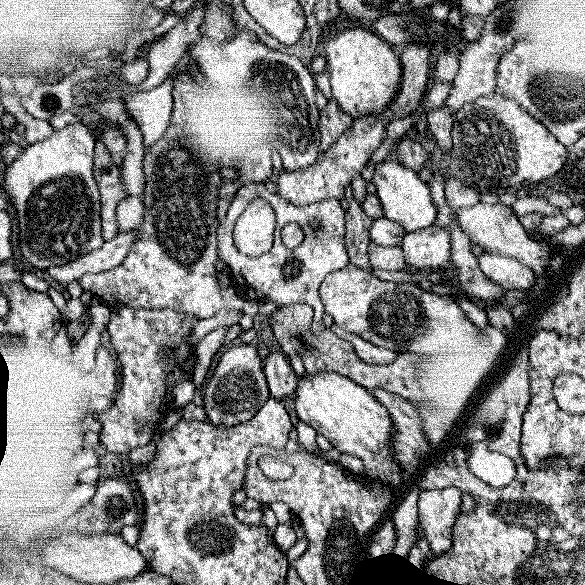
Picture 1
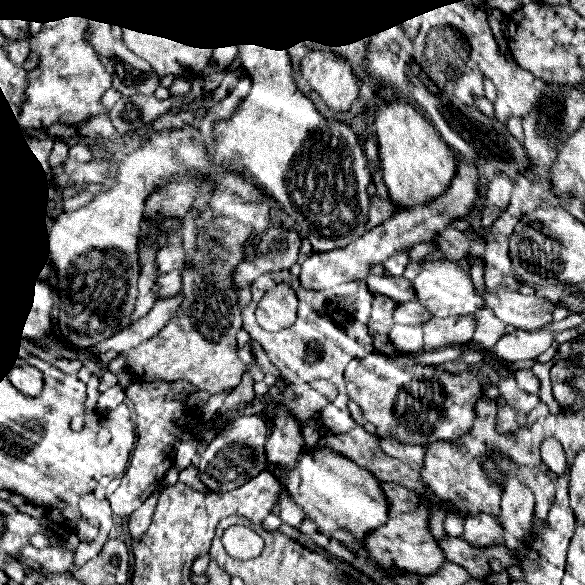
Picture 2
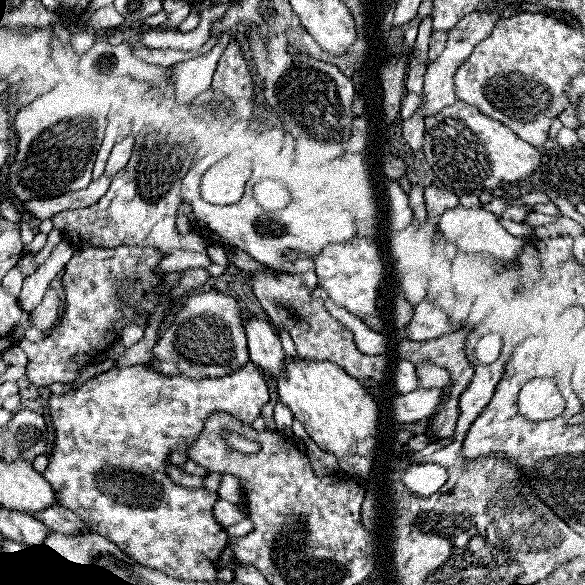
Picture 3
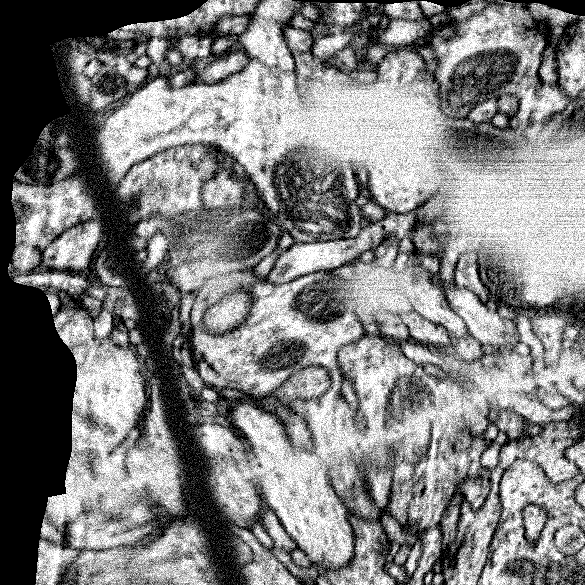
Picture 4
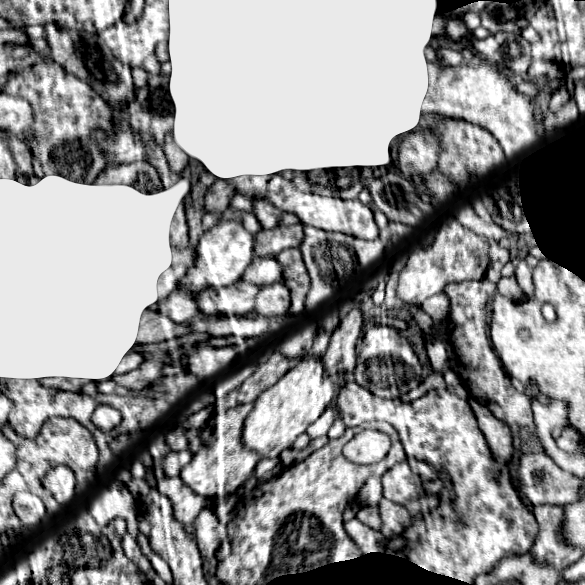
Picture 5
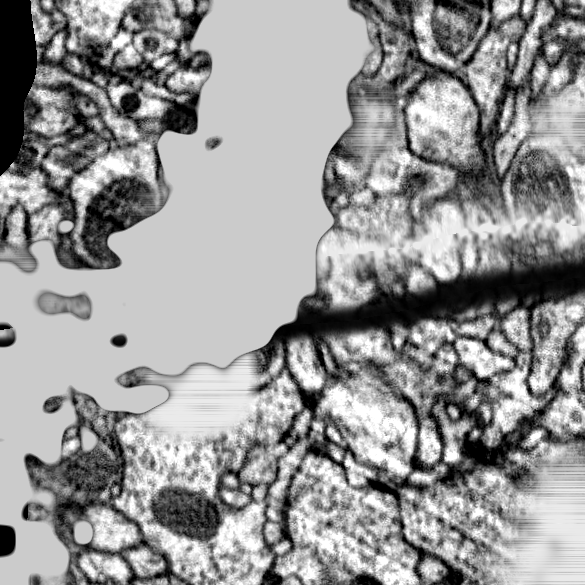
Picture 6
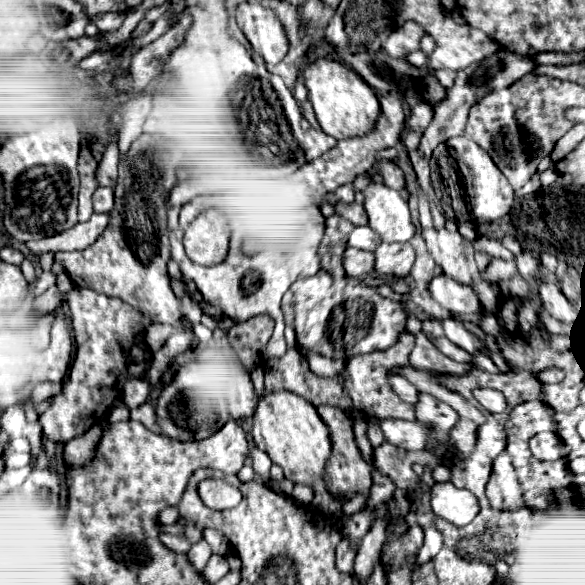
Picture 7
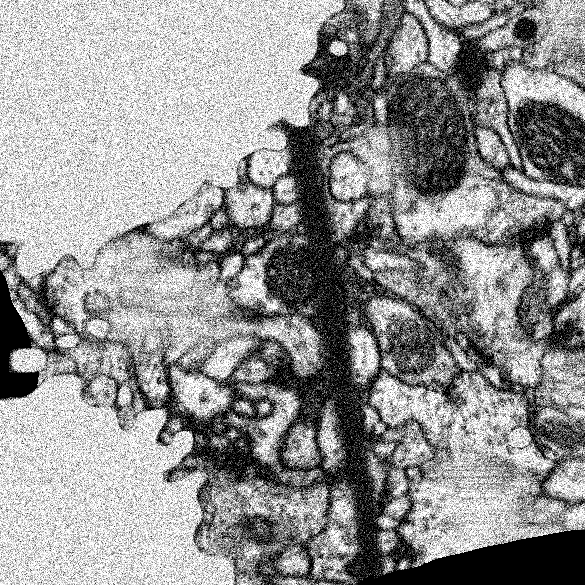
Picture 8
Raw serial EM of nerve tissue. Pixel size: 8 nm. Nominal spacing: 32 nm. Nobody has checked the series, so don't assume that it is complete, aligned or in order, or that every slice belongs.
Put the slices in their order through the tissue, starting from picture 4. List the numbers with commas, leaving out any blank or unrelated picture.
4, 5, 2, 7, 1, 3, 8, 6

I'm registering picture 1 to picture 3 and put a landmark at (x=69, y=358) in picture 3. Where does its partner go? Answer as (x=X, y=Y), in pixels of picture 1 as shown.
(x=136, y=421)

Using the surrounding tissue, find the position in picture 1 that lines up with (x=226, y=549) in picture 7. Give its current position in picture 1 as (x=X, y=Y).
(x=290, y=517)

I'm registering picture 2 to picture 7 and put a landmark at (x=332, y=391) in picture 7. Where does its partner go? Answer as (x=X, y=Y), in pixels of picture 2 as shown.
(x=408, y=474)

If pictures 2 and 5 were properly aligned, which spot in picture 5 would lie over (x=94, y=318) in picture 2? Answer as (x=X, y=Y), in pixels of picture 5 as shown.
(x=513, y=207)

